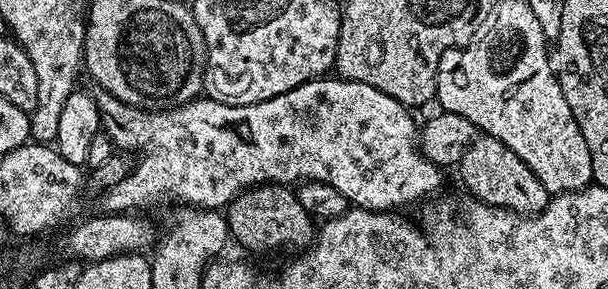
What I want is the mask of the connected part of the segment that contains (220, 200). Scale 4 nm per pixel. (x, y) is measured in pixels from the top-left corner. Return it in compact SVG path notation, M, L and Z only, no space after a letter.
M318 77L309 80L308 83L300 83L295 89L291 89L282 95L271 97L267 101L259 101L251 105L227 105L220 103L208 97L198 97L190 101L190 103L182 103L176 107L168 109L158 109L156 111L145 111L141 107L132 107L123 101L116 99L111 93L98 90L95 98L97 100L97 108L101 114L101 130L107 133L107 137L113 142L114 148L121 153L134 153L138 151L141 154L141 160L136 160L135 166L130 170L127 177L123 177L123 181L119 181L119 185L114 187L104 188L101 199L100 210L105 213L133 213L138 209L136 207L145 207L148 203L153 203L156 199L177 199L182 204L195 207L198 209L224 209L229 206L229 202L233 200L240 191L245 191L249 187L255 187L258 183L284 183L286 185L296 184L298 181L323 181L327 185L331 185L334 189L339 189L339 193L343 193L343 197L349 199L353 207L362 207L368 211L387 211L390 213L396 212L396 207L405 207L408 203L417 203L420 199L425 199L428 195L433 195L441 187L442 168L436 163L430 161L427 156L421 152L419 146L419 127L411 116L410 108L405 107L399 101L395 101L395 97L391 97L387 93L383 93L379 89L375 89L366 83L359 81L351 81L350 79L342 79L340 77Z

